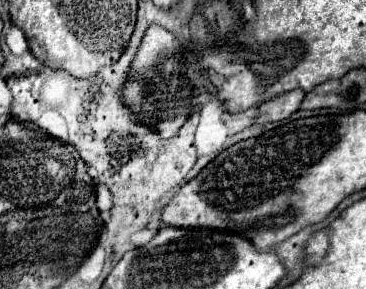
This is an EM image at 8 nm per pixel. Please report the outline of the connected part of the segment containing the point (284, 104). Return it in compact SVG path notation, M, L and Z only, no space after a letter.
M291 89L291 91L285 91L265 103L259 105L259 117L269 117L269 121L281 121L281 119L287 119L291 117L299 105L303 103L303 97L305 97L305 91L303 89Z

